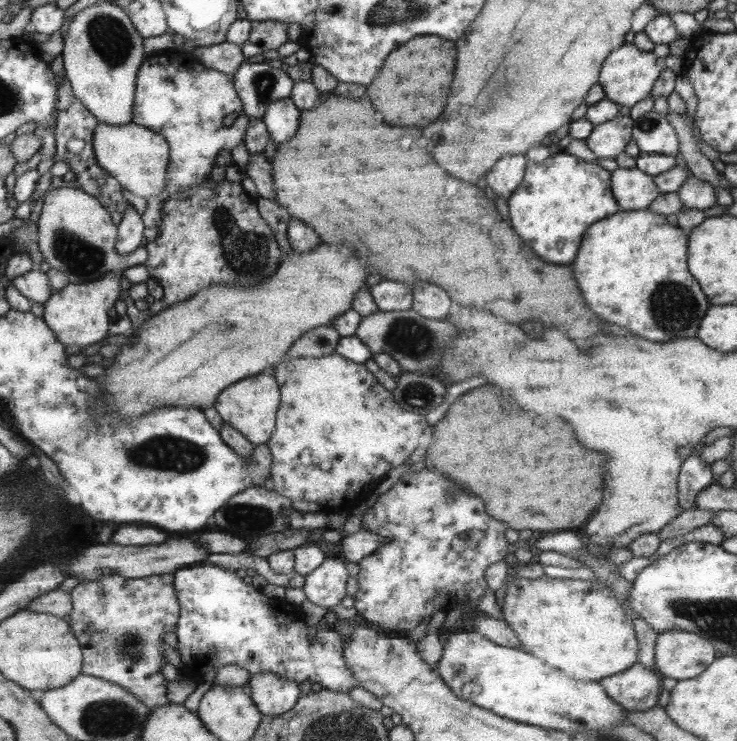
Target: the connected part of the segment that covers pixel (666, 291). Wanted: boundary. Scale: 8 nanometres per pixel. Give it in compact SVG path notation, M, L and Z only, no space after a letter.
M652 210L618 211L616 215L600 220L589 227L581 242L577 258L569 264L573 269L590 308L602 316L602 320L628 328L632 334L668 342L668 340L694 338L697 336L701 320L710 308L708 298L700 290L698 282L692 278L686 266L686 244L688 238L678 226L672 226L667 217Z

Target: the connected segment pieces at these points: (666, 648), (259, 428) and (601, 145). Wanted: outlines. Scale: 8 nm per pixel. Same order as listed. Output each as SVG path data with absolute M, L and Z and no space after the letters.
M674 629L657 636L654 664L664 677L690 680L700 676L717 654L718 648L706 637Z
M268 371L232 384L217 396L214 408L219 412L224 423L228 423L254 446L267 444L273 437L274 422L277 422L276 410L280 406L280 389L277 379Z
M619 114L608 122L595 125L586 139L590 150L600 158L616 159L633 140L636 120L629 115Z

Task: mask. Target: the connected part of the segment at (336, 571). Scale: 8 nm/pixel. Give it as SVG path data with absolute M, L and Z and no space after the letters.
M338 556L325 558L316 570L306 575L302 590L307 599L327 609L340 604L346 596L346 582L350 578L346 563Z

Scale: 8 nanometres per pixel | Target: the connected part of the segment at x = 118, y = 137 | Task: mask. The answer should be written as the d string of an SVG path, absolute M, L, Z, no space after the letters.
M99 122L92 137L94 154L98 164L104 167L122 186L146 200L161 196L169 186L169 143L153 129L130 122L111 125Z

